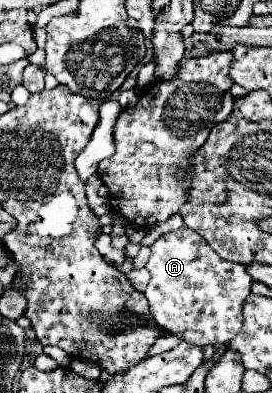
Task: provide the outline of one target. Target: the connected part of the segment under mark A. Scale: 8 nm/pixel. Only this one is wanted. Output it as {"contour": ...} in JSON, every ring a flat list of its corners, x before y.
{"contour":[[193,229,161,235,151,247,145,269,151,273,145,297,151,317,159,327,197,347,229,343,243,325,241,307,251,293,245,265,223,261]]}

